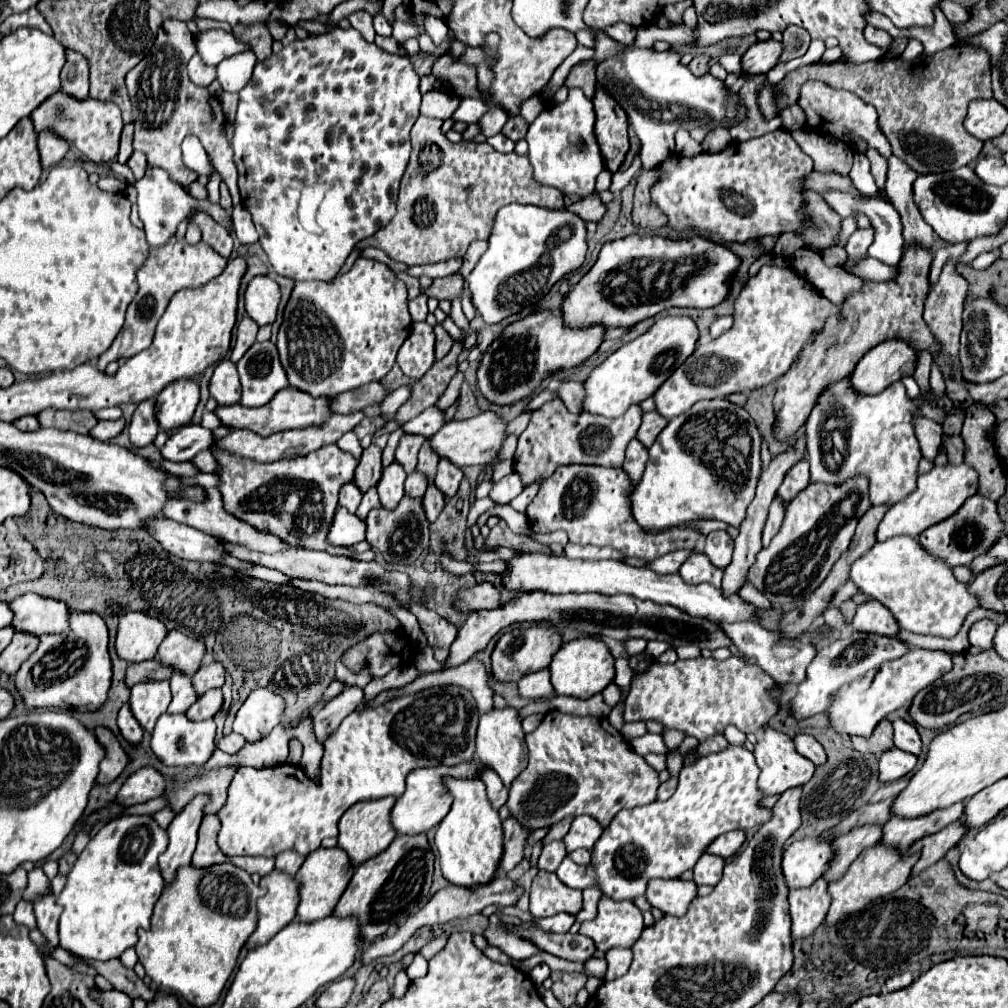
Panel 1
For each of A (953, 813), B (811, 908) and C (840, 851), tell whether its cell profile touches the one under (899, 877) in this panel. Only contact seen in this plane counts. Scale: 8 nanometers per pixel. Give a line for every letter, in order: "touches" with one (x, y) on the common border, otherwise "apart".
A: touches (892, 847)
B: touches (830, 902)
C: touches (853, 861)

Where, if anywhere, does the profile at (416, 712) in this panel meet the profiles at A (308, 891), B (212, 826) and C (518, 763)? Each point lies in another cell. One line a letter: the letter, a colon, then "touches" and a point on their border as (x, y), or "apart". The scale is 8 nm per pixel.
A: touches (312, 851)
B: touches (217, 837)
C: touches (475, 737)

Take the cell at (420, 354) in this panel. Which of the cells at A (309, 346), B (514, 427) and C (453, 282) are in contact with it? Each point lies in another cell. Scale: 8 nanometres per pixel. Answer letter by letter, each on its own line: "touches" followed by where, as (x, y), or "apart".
A: touches (403, 341)
B: apart
C: apart

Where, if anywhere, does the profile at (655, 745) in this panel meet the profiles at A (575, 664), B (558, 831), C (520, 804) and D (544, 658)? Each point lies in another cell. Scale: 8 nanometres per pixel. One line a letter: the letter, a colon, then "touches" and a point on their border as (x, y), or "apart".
A: apart
B: apart
C: touches (634, 750)
D: apart

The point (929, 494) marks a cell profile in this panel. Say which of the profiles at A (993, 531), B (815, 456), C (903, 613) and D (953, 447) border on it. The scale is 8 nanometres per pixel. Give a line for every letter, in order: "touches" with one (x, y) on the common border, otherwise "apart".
A: touches (946, 518)
B: touches (908, 494)
C: touches (898, 535)
D: touches (955, 464)

